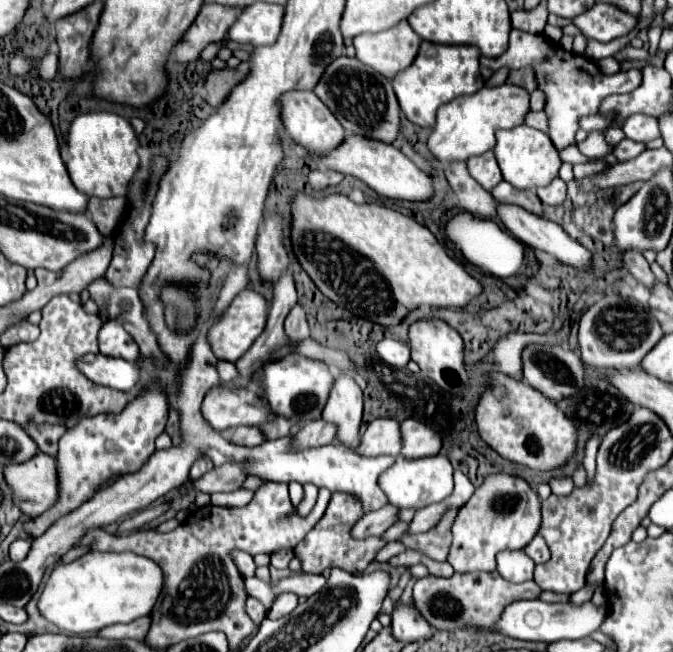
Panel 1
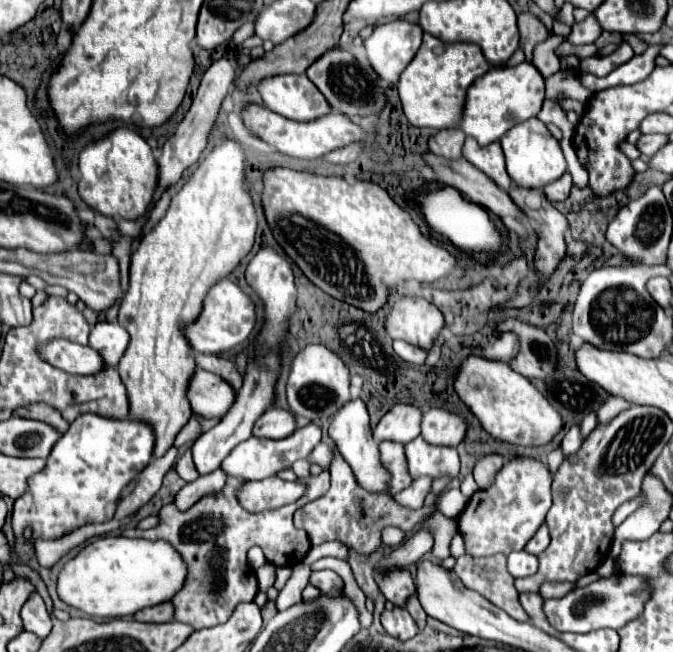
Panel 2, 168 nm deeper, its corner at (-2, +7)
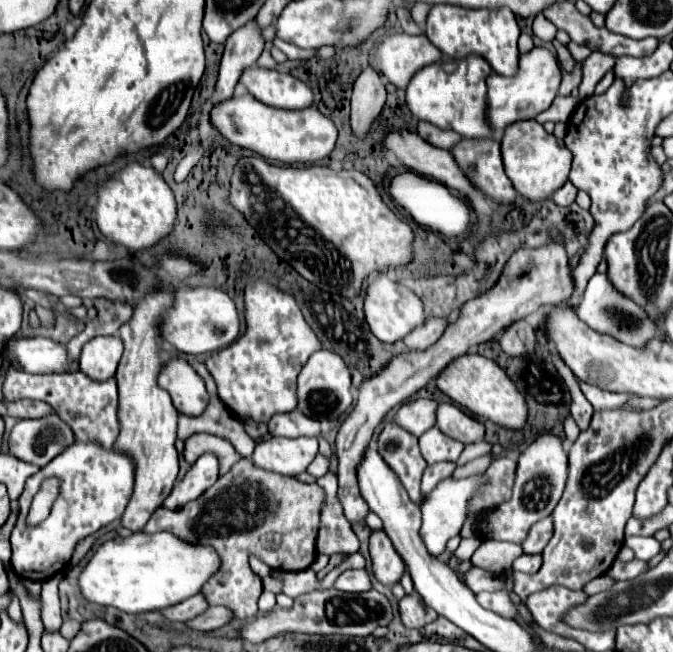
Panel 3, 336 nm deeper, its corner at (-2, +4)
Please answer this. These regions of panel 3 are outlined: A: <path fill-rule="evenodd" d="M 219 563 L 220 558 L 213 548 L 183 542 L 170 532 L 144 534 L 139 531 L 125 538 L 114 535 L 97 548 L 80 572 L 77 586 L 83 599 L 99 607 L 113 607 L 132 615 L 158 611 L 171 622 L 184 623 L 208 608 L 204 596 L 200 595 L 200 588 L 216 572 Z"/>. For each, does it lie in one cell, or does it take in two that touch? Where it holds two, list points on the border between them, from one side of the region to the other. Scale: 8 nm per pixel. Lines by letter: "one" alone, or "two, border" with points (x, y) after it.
A: two, border (199, 593), (197, 592), (181, 602), (157, 610)

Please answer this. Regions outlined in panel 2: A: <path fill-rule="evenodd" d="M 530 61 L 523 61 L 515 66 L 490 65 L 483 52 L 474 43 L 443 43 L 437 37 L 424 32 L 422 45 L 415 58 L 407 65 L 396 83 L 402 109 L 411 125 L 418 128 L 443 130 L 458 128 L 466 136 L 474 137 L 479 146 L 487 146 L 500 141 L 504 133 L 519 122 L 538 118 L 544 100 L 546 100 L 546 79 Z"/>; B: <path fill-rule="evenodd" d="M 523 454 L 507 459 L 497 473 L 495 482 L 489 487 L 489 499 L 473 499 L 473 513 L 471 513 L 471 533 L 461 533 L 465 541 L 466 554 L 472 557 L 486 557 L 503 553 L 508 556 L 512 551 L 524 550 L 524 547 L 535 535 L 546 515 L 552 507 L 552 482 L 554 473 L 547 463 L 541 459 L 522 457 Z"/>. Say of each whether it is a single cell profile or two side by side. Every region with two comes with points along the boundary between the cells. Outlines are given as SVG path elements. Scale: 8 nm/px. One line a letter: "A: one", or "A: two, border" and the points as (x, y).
A: two, border (492, 66), (468, 87), (457, 127)
B: one

